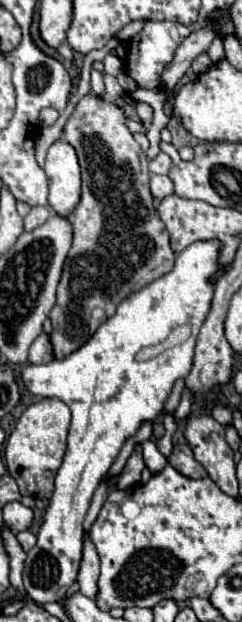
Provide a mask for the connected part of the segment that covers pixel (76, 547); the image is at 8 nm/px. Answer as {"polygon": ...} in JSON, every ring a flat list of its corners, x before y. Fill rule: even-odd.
{"polygon":[[217,240,193,242,177,254,175,268,169,274,125,298,117,306,115,316,103,322,81,350,75,350,63,360,51,360,49,364,29,364,21,372,21,382,31,394,63,400,73,416,67,452,55,476,53,498,37,532,37,544,25,558,23,586,33,602,55,602,75,582,83,556,81,524,93,492,109,472,125,440,139,430,143,420,153,420,163,410,175,380,189,374,195,340,213,298,213,284,209,278,219,268,217,250],[185,324,191,326,191,336,185,342,149,360,137,360,143,348,165,342,173,328]]}

